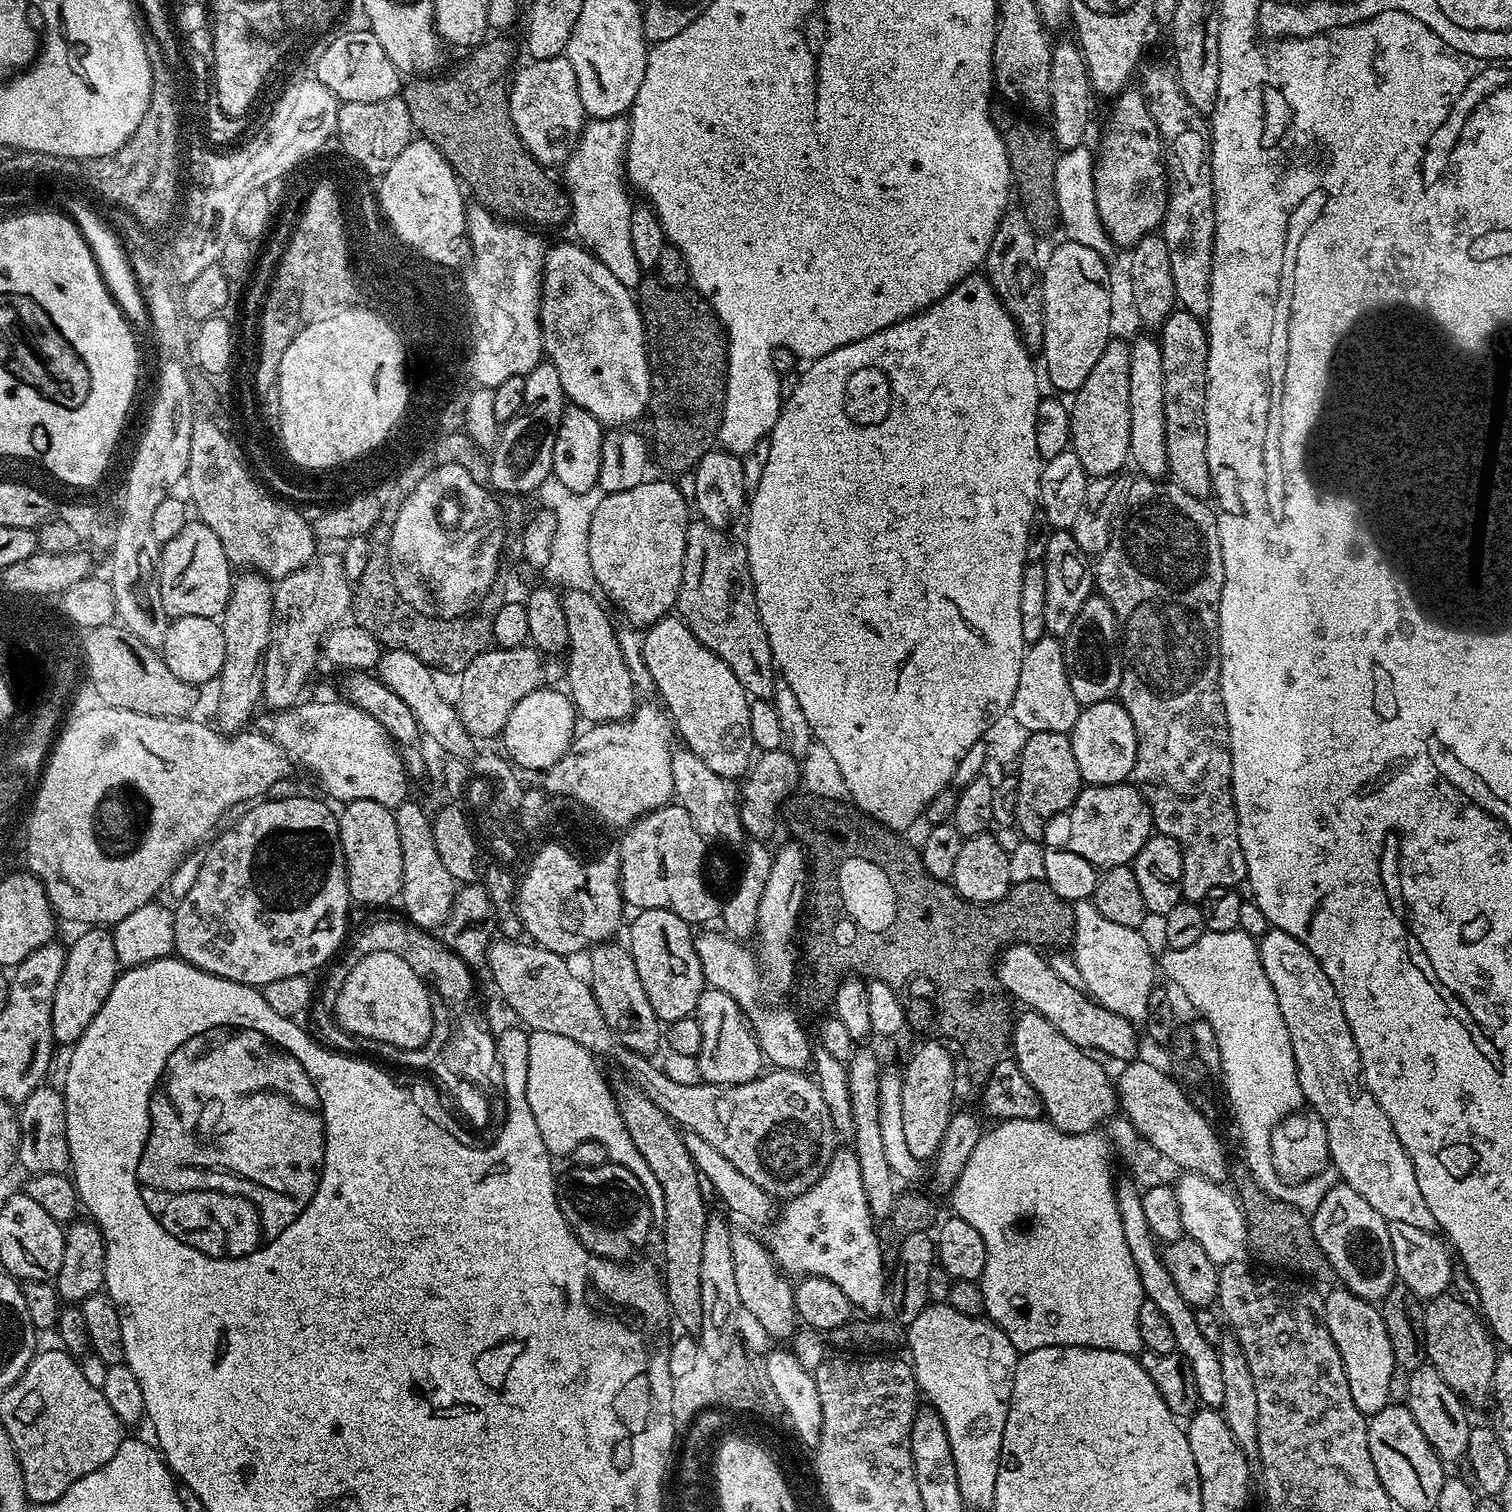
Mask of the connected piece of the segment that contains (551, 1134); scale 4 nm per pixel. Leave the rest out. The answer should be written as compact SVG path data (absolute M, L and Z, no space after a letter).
M533 1031L528 1037L530 1042L530 1074L526 1074L526 1098L530 1098L530 1110L534 1113L534 1122L538 1122L538 1134L542 1134L542 1142L546 1150L554 1158L571 1157L574 1146L581 1142L593 1140L606 1148L609 1161L618 1166L626 1166L638 1182L642 1182L642 1190L648 1199L648 1210L651 1219L663 1221L665 1206L662 1202L662 1186L658 1186L658 1178L654 1178L650 1166L646 1166L646 1158L638 1154L638 1146L634 1146L634 1138L630 1138L630 1130L626 1130L626 1122L622 1122L620 1108L616 1104L613 1089L608 1088L600 1068L596 1065L597 1057L587 1049L566 1038L565 1035Z

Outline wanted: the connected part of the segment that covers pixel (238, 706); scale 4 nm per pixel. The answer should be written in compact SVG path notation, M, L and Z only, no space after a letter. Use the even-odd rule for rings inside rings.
M244 570L235 577L232 582L230 602L226 606L222 617L222 627L226 638L226 658L222 662L222 670L218 677L220 684L220 701L216 704L216 720L219 731L224 734L235 734L249 727L248 719L252 716L256 704L261 703L264 694L264 655L268 649L270 638L270 626L272 625L272 594L273 581L267 576L261 576L255 570Z

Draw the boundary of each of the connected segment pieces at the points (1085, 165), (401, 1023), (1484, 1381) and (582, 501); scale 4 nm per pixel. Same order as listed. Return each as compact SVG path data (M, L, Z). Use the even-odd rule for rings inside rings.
M1083 144L1065 149L1056 159L1054 186L1059 208L1057 217L1062 224L1065 239L1076 242L1080 246L1087 246L1100 255L1110 258L1116 248L1098 218L1093 184L1095 155L1088 147L1089 145Z
M368 952L366 958L348 968L342 986L335 989L334 1019L349 1036L361 1036L361 1041L377 1040L405 1050L419 1050L432 1034L434 1003L428 997L428 992L430 993L430 988L425 979L414 974L409 963L402 958L398 958L396 954Z
M1456 1294L1431 1297L1424 1304L1427 1363L1433 1364L1446 1378L1465 1405L1488 1404L1493 1395L1492 1379L1498 1355L1498 1344L1481 1313Z
M549 478L544 483L542 495L548 500L557 500L557 504L551 505L556 519L556 541L554 550L550 550L550 562L548 563L550 572L553 572L562 583L568 584L564 586L569 589L578 592L592 592L597 587L597 582L594 578L594 570L590 566L588 535L590 534L590 522L594 518L594 510L600 501L597 489L591 488L585 492L566 490L566 486L562 486L562 482Z

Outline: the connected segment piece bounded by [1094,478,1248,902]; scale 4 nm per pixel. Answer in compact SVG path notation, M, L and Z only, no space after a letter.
M1136 478L1124 489L1122 497L1123 511L1117 515L1112 526L1112 537L1095 561L1094 576L1099 595L1116 611L1119 631L1122 633L1122 648L1126 653L1124 673L1120 679L1118 699L1124 709L1130 714L1136 731L1136 761L1130 780L1142 794L1152 812L1152 823L1155 831L1161 836L1174 838L1182 848L1184 859L1184 877L1182 878L1183 899L1188 902L1198 902L1214 886L1236 888L1243 885L1248 878L1246 858L1242 854L1242 846L1238 838L1238 822L1236 821L1236 803L1232 797L1232 751L1230 750L1230 734L1228 719L1222 702L1221 694L1221 660L1220 660L1220 599L1224 585L1224 567L1222 566L1222 550L1216 529L1216 514L1205 501L1186 494L1179 486L1165 482L1160 478Z

